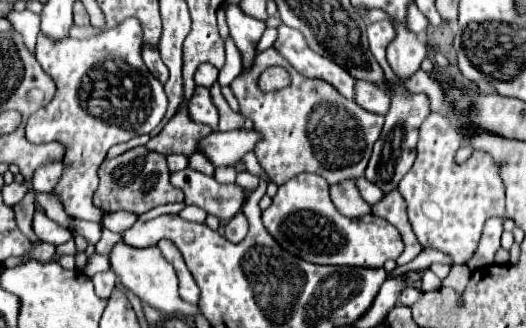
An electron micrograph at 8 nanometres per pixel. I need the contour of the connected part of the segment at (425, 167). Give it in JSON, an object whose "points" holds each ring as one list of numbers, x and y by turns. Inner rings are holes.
{"points":[[432,112,430,118,426,118,426,122,419,129,416,162,410,168,410,172,400,180,398,190,408,202,408,220,414,226,414,234,418,236,418,242,424,248,430,246,434,250,442,250,450,254,454,264,466,264,478,246,484,222,492,216,504,214,504,184,500,178,500,164,488,152,476,150,466,164,458,166,454,162,456,144,458,144,458,132,452,128,452,122]]}

